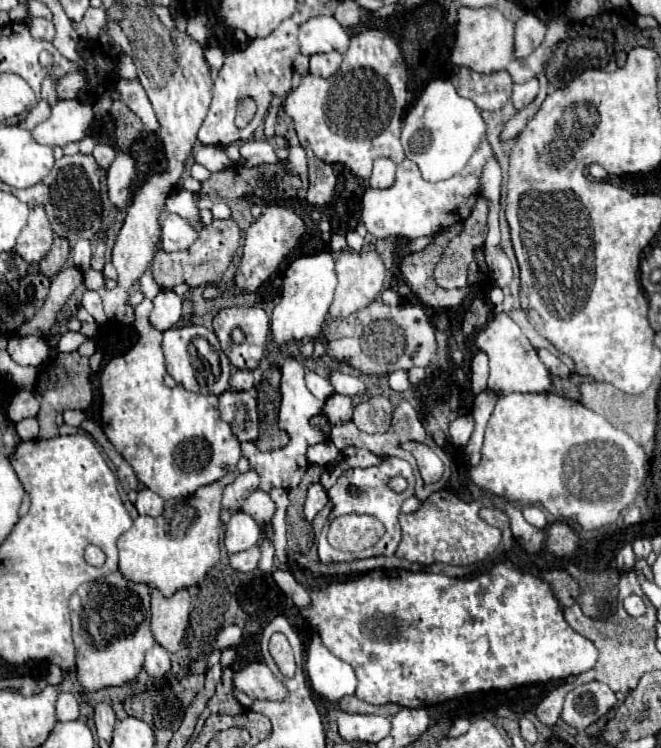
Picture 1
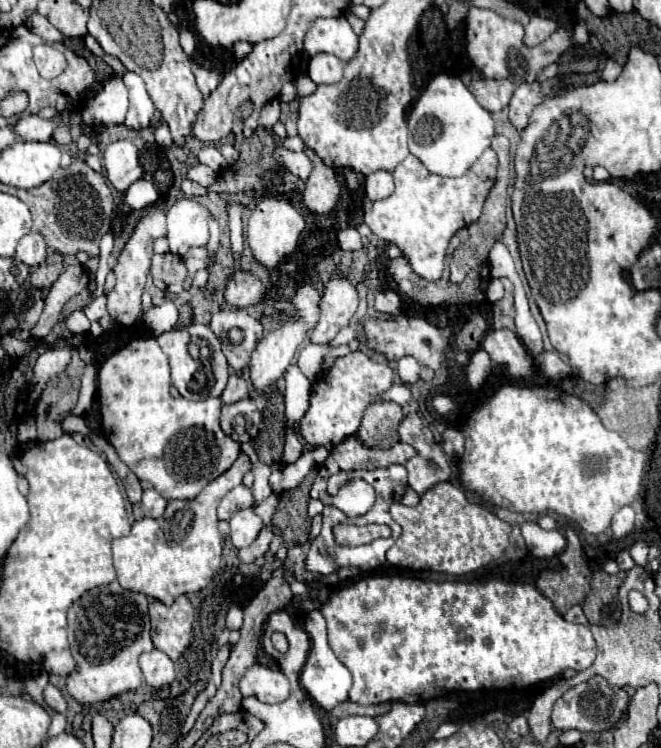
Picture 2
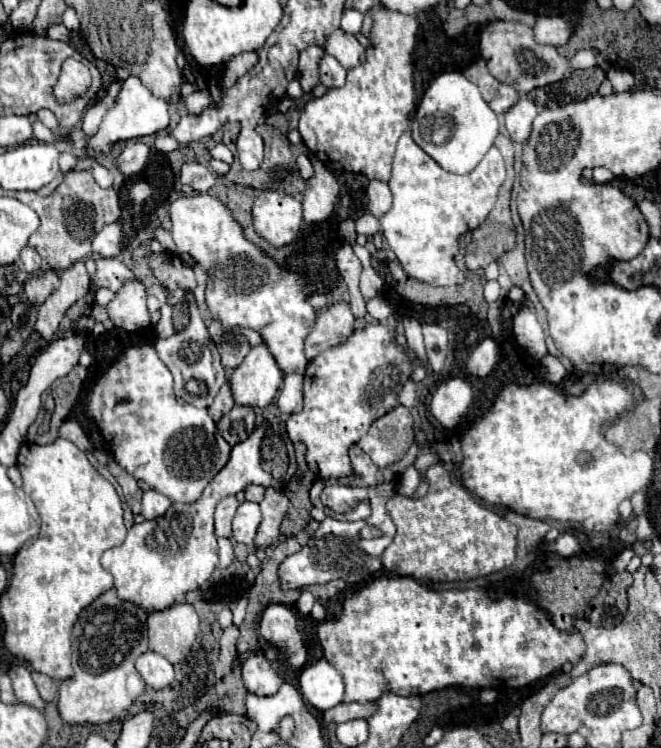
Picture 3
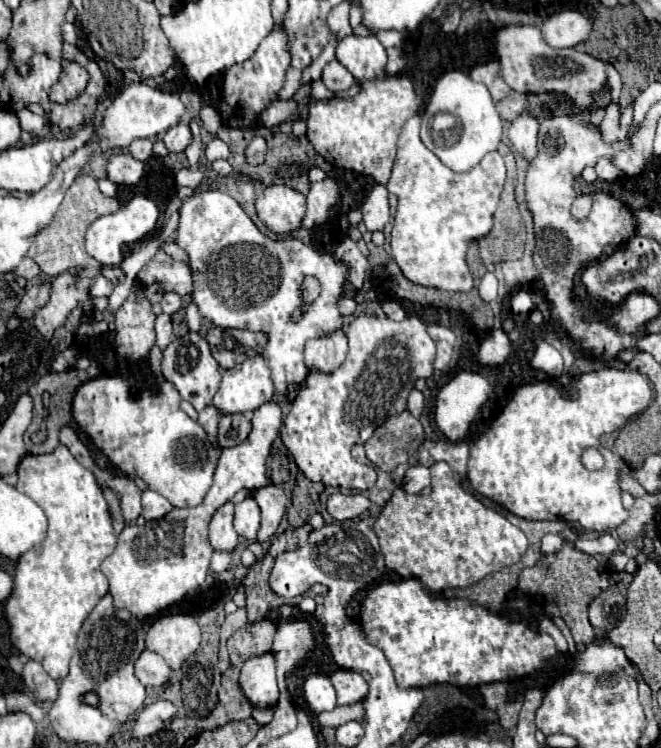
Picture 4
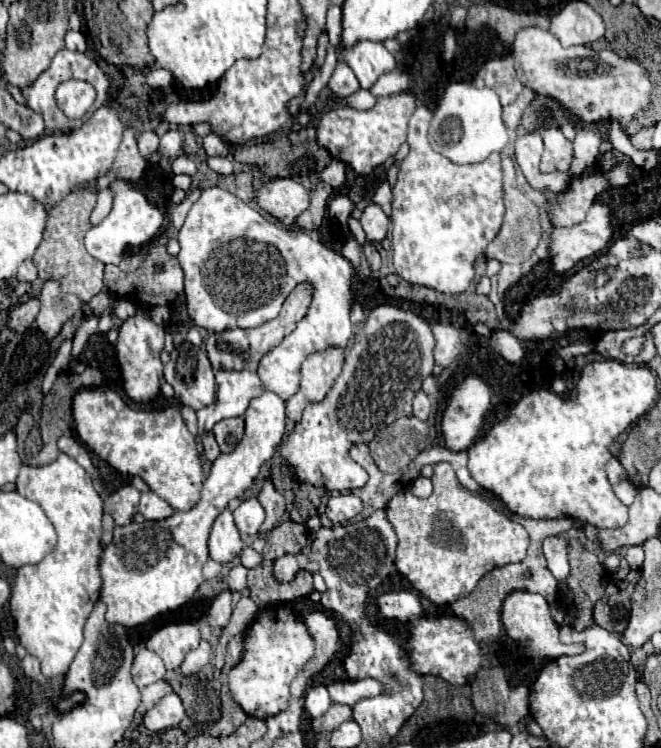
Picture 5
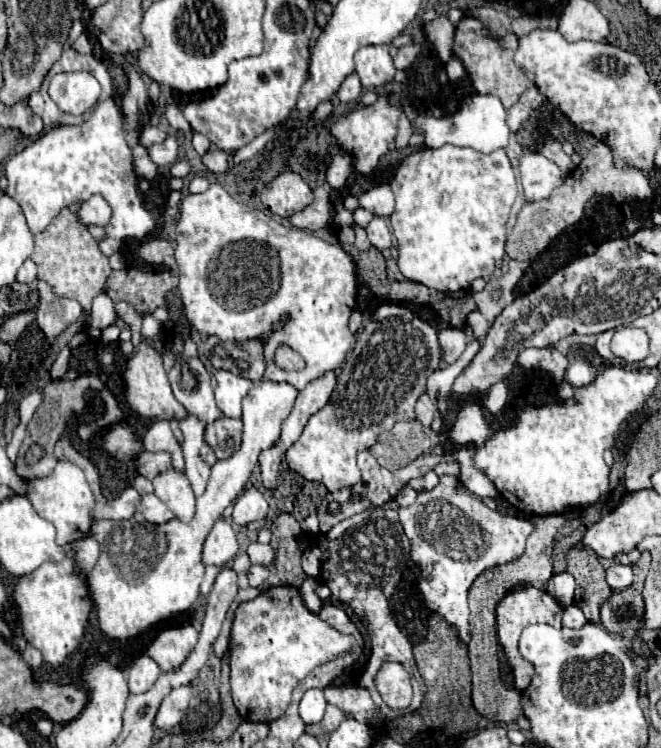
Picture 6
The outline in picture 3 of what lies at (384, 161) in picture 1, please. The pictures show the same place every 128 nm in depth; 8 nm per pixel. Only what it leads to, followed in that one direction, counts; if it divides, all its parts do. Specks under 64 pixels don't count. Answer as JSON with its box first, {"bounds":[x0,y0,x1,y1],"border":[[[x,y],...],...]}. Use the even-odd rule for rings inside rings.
{"bounds":[368,180,392,218],"border":[[[370,180],[368,184],[368,210],[380,218],[384,212],[388,212],[388,208],[392,206],[392,192],[388,182],[384,180]]]}

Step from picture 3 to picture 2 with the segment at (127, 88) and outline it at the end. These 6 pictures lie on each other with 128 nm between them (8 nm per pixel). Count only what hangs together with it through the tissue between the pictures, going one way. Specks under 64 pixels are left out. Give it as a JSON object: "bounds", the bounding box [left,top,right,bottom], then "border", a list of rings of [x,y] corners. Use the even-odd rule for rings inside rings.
{"bounds":[122,72,156,130],"border":[[[126,72],[122,76],[122,80],[130,92],[130,108],[128,108],[128,116],[126,116],[124,124],[130,128],[136,128],[136,130],[148,126],[154,120],[156,108],[144,88],[144,80],[134,72]]]}

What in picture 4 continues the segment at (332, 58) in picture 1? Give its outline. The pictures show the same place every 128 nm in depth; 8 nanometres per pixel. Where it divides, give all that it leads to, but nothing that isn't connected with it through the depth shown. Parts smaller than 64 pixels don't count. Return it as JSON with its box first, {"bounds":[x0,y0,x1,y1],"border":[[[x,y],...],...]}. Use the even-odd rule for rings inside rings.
{"bounds":[322,60,356,92],"border":[[[332,60],[324,66],[322,82],[326,84],[328,90],[336,92],[336,90],[348,90],[356,82],[356,78],[338,60]]]}

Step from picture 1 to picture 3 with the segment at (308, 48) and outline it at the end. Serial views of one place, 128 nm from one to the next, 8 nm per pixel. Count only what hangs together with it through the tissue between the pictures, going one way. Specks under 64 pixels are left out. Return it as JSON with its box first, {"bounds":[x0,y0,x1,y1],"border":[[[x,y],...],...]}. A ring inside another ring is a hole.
{"bounds":[324,28,364,70],"border":[[[336,28],[326,36],[324,52],[334,56],[346,70],[360,64],[360,50],[364,52],[364,46],[356,40],[356,36],[346,34],[342,28]]]}

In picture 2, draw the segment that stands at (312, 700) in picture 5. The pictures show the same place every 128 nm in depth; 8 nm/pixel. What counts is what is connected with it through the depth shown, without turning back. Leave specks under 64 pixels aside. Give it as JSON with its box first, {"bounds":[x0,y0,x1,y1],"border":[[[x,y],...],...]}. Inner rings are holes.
{"bounds":[300,610,352,710],"border":[[[312,610],[308,614],[308,622],[306,622],[306,632],[310,636],[312,648],[310,654],[306,658],[306,664],[302,668],[300,674],[300,684],[306,688],[306,692],[310,694],[310,698],[322,706],[324,710],[332,710],[336,704],[344,702],[348,698],[348,692],[352,688],[352,674],[348,672],[348,668],[336,658],[336,654],[330,650],[328,642],[326,642],[326,620],[322,618],[320,610]]]}

